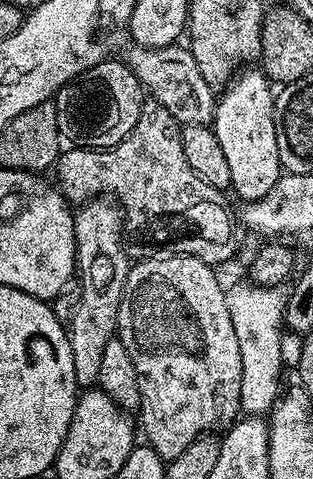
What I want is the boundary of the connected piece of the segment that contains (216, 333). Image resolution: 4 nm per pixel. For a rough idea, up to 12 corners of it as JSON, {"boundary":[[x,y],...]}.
{"boundary":[[128,269],[116,336],[165,462],[241,415],[217,269]]}

